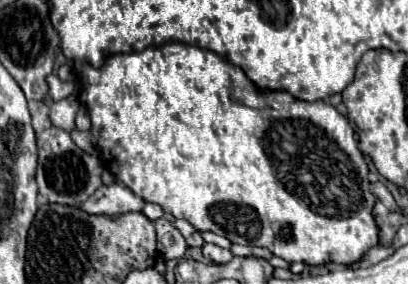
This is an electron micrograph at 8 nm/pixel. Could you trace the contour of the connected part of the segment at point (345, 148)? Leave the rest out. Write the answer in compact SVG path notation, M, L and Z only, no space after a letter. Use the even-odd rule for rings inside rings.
M177 41L149 47L141 53L107 55L101 67L81 63L79 83L81 83L79 99L87 107L89 117L93 115L91 133L97 141L103 165L119 183L127 185L133 193L139 193L139 197L143 197L145 201L161 205L167 215L173 215L175 219L187 219L197 231L211 231L215 235L227 237L233 243L267 247L273 255L283 257L289 263L303 261L307 265L327 265L327 263L351 265L379 243L379 231L371 213L375 205L375 195L369 191L369 179L367 179L369 169L355 141L353 127L333 105L323 101L315 103L301 101L289 95L287 91L271 91L271 89L259 91L259 87L243 73L243 69L229 63L225 57L209 49Z

